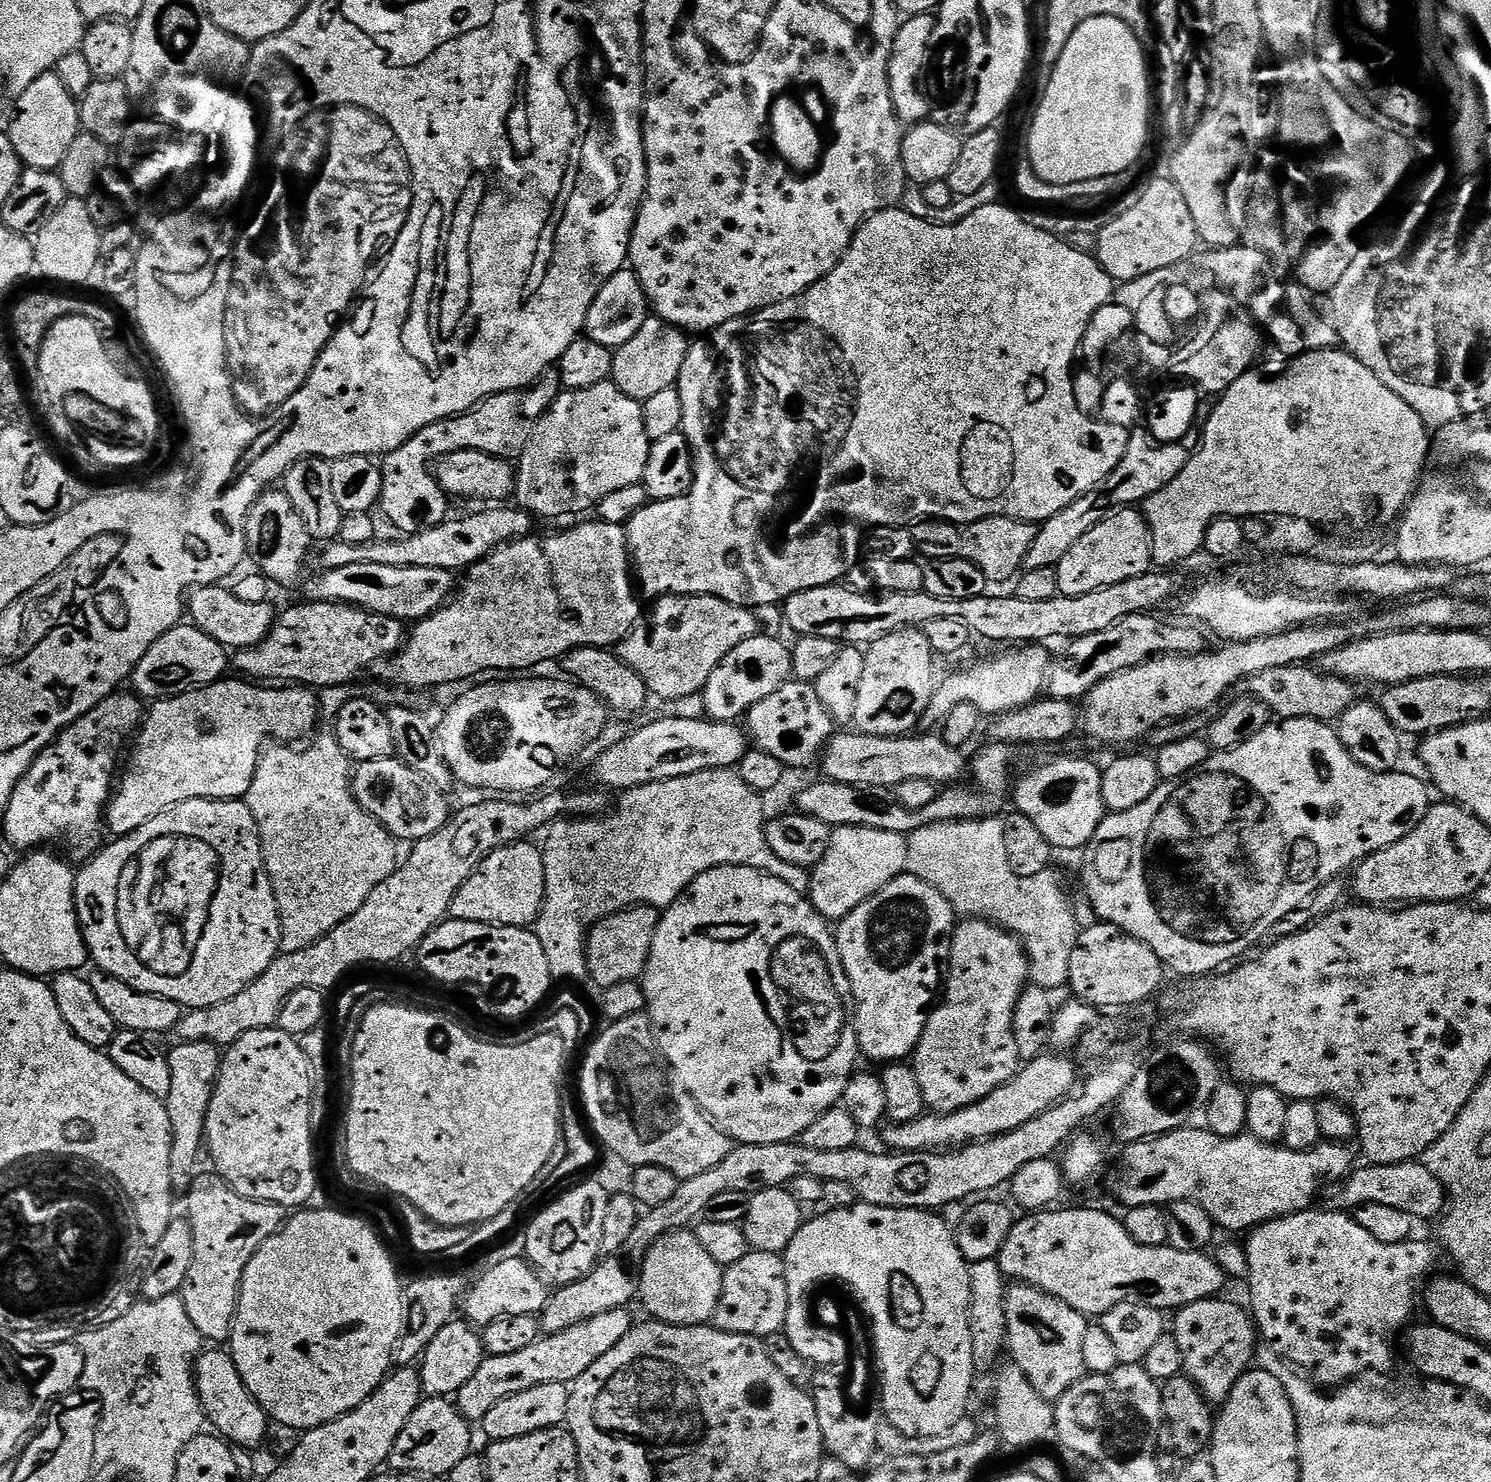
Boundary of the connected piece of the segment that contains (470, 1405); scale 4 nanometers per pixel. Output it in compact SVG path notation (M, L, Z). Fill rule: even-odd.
M628 1308L606 1310L606 1314L598 1314L598 1318L578 1322L578 1326L570 1326L570 1330L562 1330L553 1336L545 1335L535 1344L525 1346L524 1349L514 1354L485 1355L482 1366L478 1366L477 1372L470 1377L470 1382L466 1382L466 1386L462 1386L462 1390L456 1392L454 1397L456 1407L468 1421L483 1422L486 1414L490 1414L490 1410L498 1406L502 1398L510 1398L510 1394L522 1394L522 1390L534 1390L534 1386L546 1386L547 1384L571 1385L573 1380L586 1374L586 1370L590 1370L590 1366L594 1366L594 1362L598 1362L602 1354L610 1354L610 1350L614 1350L614 1346L618 1346L618 1342L622 1342L622 1338L626 1338L626 1334L632 1332L634 1321L630 1313Z

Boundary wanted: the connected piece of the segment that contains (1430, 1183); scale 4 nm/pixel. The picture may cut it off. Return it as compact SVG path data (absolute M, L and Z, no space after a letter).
M1407 1160L1405 1164L1369 1164L1357 1167L1348 1179L1339 1185L1335 1207L1355 1210L1362 1206L1381 1204L1394 1210L1406 1210L1417 1221L1435 1221L1445 1211L1446 1193L1442 1182L1428 1169L1427 1163Z

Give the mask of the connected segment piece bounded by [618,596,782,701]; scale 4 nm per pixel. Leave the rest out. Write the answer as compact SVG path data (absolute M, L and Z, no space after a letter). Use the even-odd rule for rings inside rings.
M662 596L651 605L646 619L620 641L618 655L644 679L644 684L653 697L660 696L661 701L684 698L703 693L710 674L714 674L722 658L726 658L726 654L730 654L734 646L738 646L746 638L761 635L760 620L764 624L776 624L779 620L781 623L781 609L776 606L761 608L759 611L740 608L717 596Z

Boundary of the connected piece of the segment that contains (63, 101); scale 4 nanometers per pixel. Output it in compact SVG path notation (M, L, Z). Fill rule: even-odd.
M50 71L34 78L34 82L30 82L30 86L26 86L26 90L15 97L14 104L16 117L13 118L12 125L7 125L6 131L14 150L20 155L21 165L47 172L59 169L74 138L82 134L77 97L66 90L62 78L56 76L55 71Z

